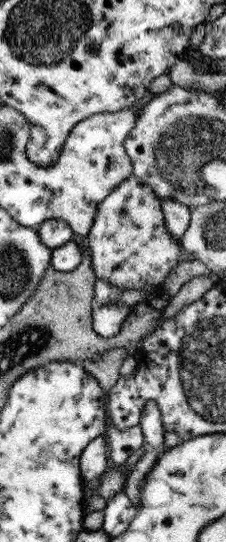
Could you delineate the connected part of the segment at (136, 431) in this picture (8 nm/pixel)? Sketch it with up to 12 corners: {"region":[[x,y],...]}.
{"region":[[106,426],[111,459],[125,464],[145,441],[141,426]]}

